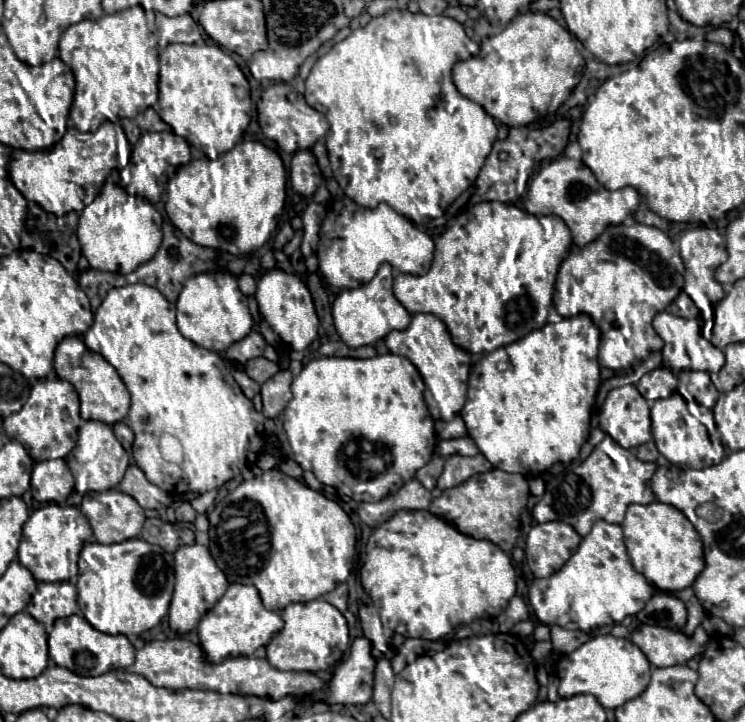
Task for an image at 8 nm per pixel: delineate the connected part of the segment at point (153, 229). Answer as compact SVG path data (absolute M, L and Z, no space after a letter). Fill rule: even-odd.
M107 181L97 199L83 209L79 217L77 237L81 243L81 251L93 269L117 271L127 275L157 253L163 237L161 223L163 217L147 199L129 195L123 187Z

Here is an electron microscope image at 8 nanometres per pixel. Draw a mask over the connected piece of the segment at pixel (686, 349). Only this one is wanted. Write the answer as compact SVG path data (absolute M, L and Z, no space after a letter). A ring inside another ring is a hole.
M657 313L655 319L653 319L653 327L665 343L665 347L663 347L663 365L667 369L671 369L673 373L679 373L683 369L717 373L725 365L723 351L713 347L707 339L703 339L698 319L683 319L683 317L675 317L671 313Z

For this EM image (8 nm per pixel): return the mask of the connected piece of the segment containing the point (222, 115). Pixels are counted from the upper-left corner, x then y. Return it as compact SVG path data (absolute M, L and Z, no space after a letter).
M171 43L161 51L159 63L158 102L154 108L159 117L209 159L231 151L249 127L252 107L249 82L233 57L217 44Z

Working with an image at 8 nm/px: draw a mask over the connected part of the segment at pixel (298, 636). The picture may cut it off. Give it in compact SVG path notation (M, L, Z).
M309 601L309 603L291 603L283 609L285 627L273 635L267 643L267 661L281 671L325 671L331 669L337 661L341 661L343 653L350 647L347 621L339 609L325 601Z

